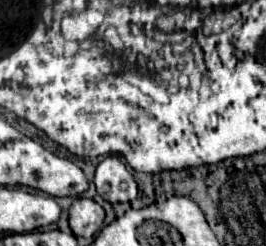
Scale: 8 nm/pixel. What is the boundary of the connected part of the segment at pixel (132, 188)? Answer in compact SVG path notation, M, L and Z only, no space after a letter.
M109 156L97 166L93 182L97 194L111 204L131 202L137 196L137 184L133 180L133 174L117 156Z

